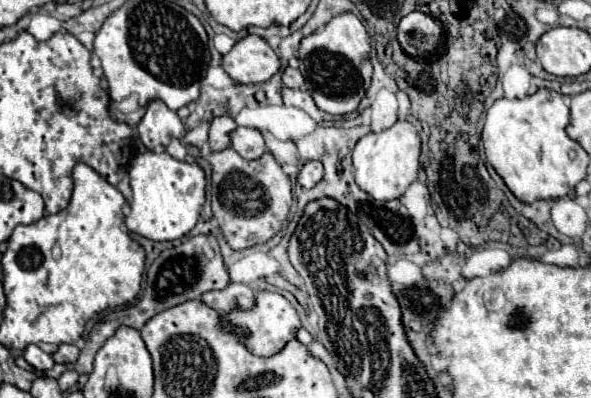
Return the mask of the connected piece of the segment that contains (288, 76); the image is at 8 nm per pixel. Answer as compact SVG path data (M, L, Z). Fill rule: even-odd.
M287 67L287 69L283 71L283 85L289 87L289 89L301 89L301 87L303 87L303 77L301 77L301 73L299 73L297 69Z

